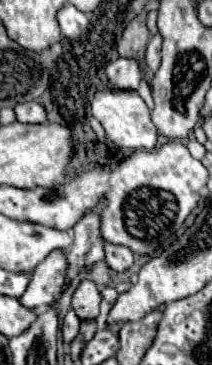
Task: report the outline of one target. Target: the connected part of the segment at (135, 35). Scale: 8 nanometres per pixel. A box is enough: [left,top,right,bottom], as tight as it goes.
[118,17,150,85]

